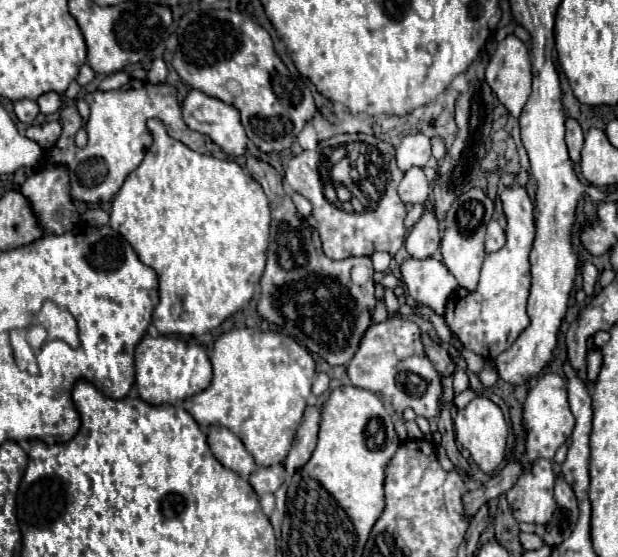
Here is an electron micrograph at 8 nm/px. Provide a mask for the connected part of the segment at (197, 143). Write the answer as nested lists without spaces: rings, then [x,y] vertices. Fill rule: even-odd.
[[[131,80],[129,84],[109,90],[109,92],[89,92],[85,94],[85,102],[89,104],[89,118],[83,124],[83,118],[75,110],[75,106],[65,106],[61,110],[63,132],[53,148],[43,150],[41,164],[35,170],[45,170],[49,164],[65,164],[69,168],[69,190],[73,200],[81,200],[87,204],[109,202],[119,192],[121,184],[133,172],[151,144],[151,136],[147,132],[147,120],[157,118],[169,130],[169,136],[183,142],[191,150],[203,150],[205,136],[187,128],[181,118],[181,108],[177,102],[177,92],[169,84],[149,84],[145,80]],[[79,128],[87,130],[87,146],[75,146],[75,134]]]

